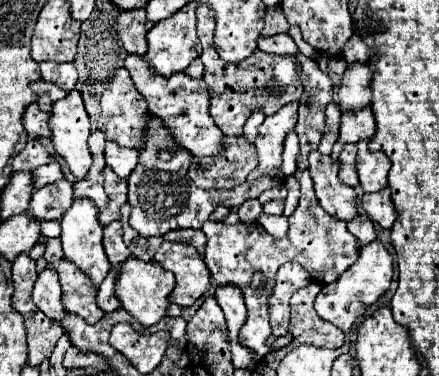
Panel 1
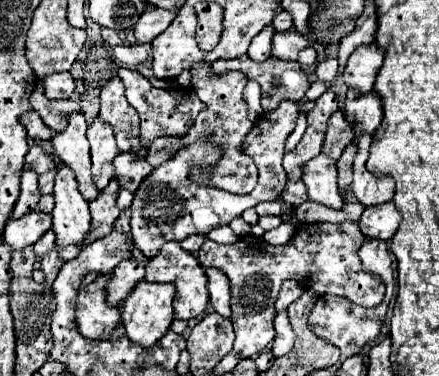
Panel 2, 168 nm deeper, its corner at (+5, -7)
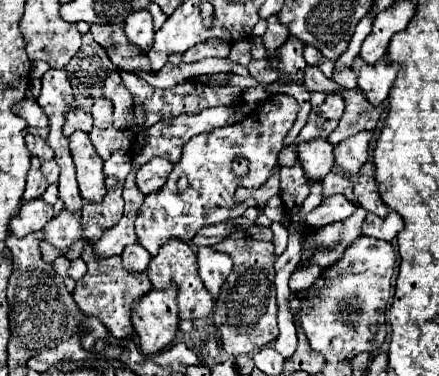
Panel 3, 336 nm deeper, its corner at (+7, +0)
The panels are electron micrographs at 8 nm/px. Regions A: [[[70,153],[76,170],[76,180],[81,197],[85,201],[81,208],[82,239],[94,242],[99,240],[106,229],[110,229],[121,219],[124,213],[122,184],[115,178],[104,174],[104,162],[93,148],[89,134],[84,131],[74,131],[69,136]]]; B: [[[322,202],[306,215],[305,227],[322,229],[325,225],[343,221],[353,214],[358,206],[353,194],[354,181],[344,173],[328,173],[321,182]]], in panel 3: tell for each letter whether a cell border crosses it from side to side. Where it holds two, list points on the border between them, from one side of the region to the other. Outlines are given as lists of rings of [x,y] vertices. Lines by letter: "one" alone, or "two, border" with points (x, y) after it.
A: two, border (106, 176), (104, 179), (105, 194), (102, 198), (97, 201), (85, 201)
B: two, border (322, 199), (333, 194), (342, 194), (356, 205)

